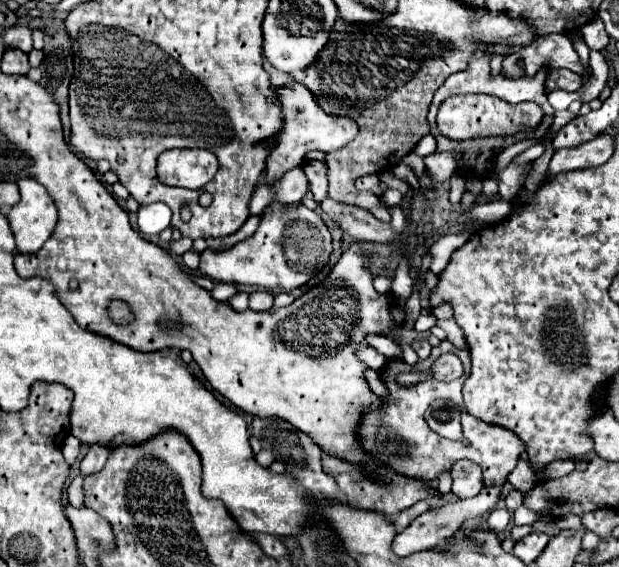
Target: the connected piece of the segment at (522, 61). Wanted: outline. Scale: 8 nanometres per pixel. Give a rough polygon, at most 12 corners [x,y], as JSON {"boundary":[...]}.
{"boundary":[[545,35],[507,55],[503,75],[541,65],[591,75],[567,35]]}

